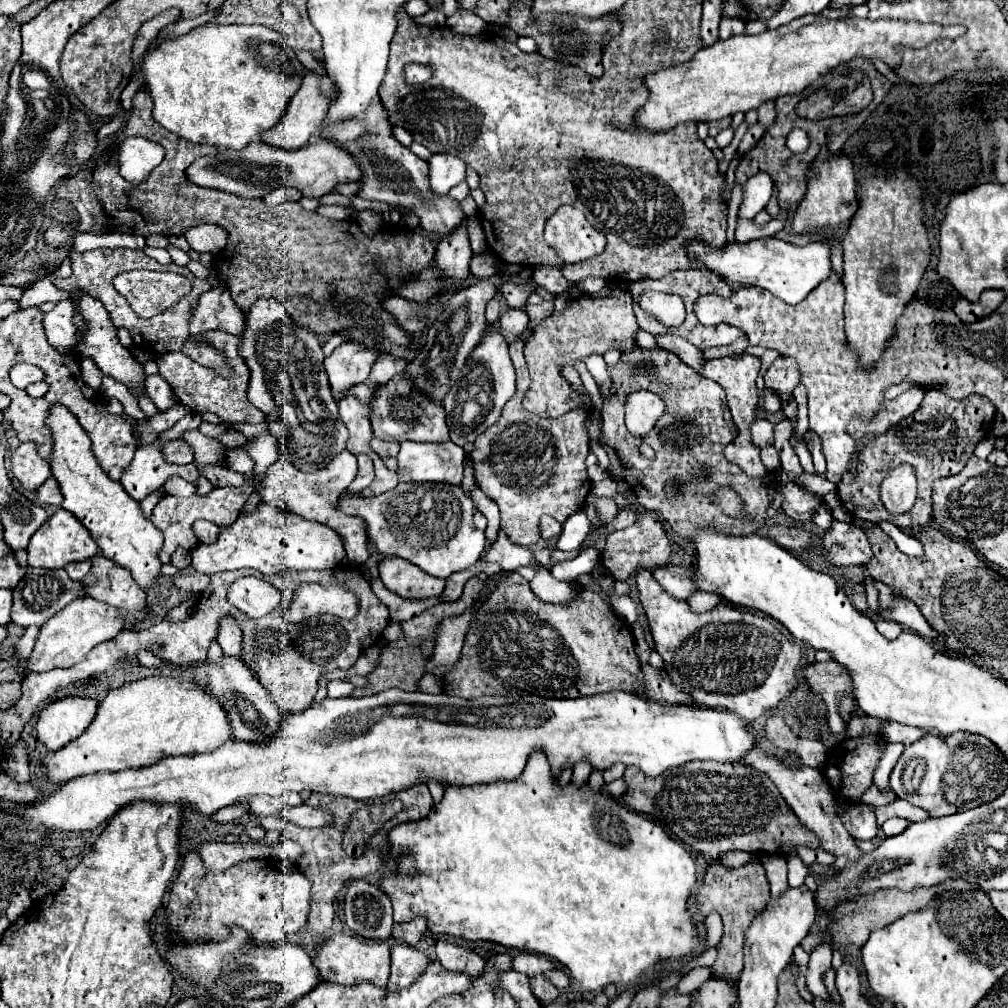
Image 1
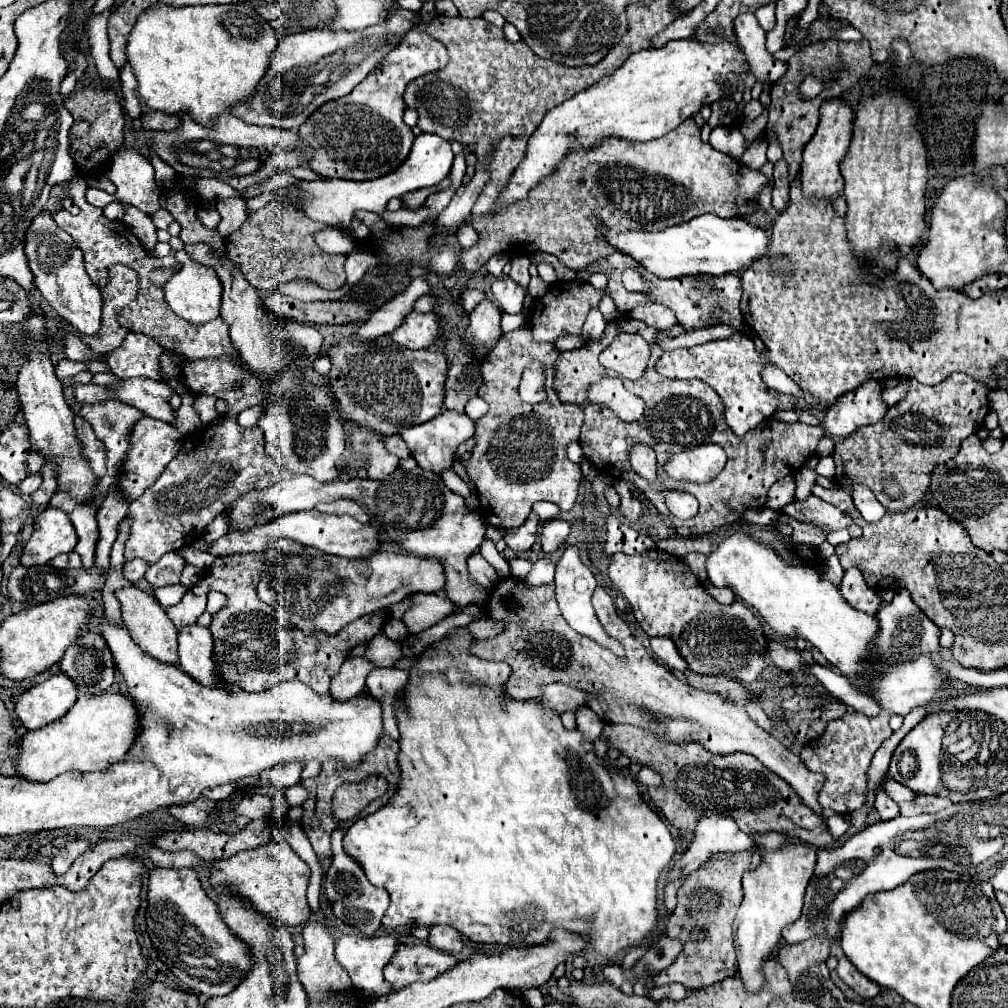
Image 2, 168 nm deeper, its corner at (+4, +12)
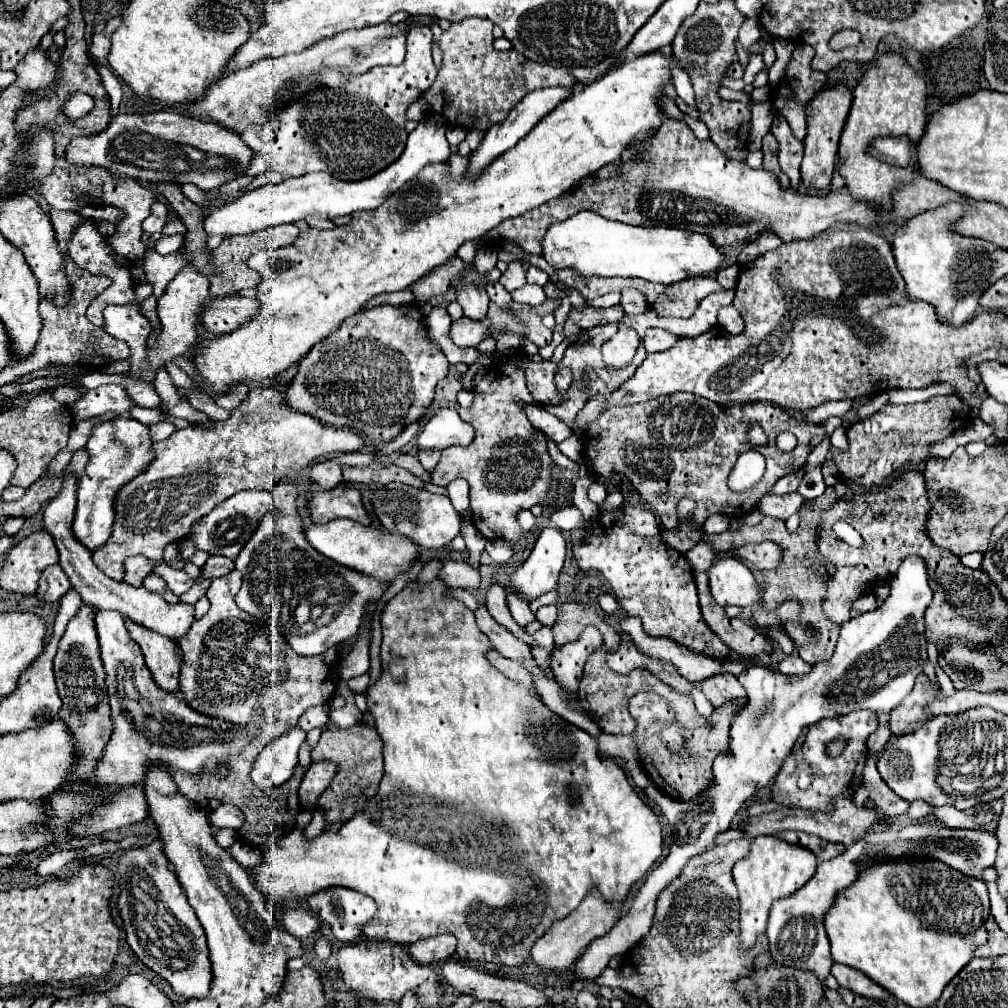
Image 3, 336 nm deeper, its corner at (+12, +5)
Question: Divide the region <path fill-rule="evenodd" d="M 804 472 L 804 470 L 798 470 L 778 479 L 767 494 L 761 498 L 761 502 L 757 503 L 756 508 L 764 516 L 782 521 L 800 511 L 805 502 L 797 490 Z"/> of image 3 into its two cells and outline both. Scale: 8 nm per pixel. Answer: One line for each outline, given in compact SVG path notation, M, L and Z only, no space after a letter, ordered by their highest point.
M798 470L794 473L789 473L790 475L786 475L786 477L782 477L782 479L778 479L767 494L782 496L784 494L797 492L802 476L804 476L804 472L804 470Z
M793 492L782 496L765 494L761 498L761 502L757 503L756 508L766 517L785 521L800 511L803 505L805 505L805 502L802 495Z

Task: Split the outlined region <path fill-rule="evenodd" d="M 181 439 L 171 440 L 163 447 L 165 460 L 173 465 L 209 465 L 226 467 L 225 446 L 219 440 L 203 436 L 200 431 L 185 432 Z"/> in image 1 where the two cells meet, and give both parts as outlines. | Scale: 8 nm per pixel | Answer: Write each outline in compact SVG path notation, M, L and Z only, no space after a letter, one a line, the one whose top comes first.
M197 429L187 431L181 437L181 439L184 439L195 450L194 465L218 464L219 466L226 467L227 449L219 443L219 440L203 436Z
M184 439L168 441L162 453L169 464L189 465L195 462L195 450Z

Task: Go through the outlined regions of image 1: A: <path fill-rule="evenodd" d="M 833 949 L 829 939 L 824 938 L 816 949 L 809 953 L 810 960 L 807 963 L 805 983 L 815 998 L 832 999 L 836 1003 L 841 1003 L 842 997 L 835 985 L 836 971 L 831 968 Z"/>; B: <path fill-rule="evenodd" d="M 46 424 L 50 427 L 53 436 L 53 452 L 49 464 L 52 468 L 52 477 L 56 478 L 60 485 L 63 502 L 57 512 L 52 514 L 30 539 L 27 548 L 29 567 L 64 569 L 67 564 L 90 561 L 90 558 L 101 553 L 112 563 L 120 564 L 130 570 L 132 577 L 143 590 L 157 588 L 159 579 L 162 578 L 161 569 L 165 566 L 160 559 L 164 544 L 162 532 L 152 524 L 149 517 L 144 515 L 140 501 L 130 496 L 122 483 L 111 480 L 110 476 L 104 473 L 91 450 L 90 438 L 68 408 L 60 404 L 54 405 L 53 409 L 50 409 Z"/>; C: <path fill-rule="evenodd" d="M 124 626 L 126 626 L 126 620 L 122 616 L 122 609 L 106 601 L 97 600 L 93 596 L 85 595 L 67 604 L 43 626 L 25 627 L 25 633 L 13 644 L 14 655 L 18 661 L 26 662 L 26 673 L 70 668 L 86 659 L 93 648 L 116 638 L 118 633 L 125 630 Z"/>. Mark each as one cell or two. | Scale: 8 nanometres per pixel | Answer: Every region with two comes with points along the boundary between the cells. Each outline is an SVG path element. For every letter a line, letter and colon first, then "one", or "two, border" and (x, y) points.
A: two, border (830, 968), (821, 976), (821, 979), (831, 998)
B: two, border (60, 507), (69, 511), (87, 529), (101, 552)
C: two, border (41, 627), (34, 645), (26, 662)

